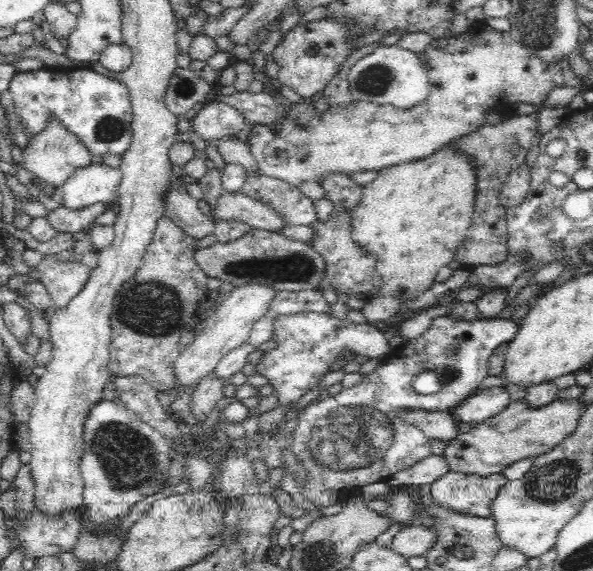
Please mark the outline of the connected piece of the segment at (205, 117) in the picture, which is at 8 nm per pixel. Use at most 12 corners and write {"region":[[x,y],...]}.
{"region":[[222,102],[206,105],[191,133],[204,140],[236,137],[246,117]]}

